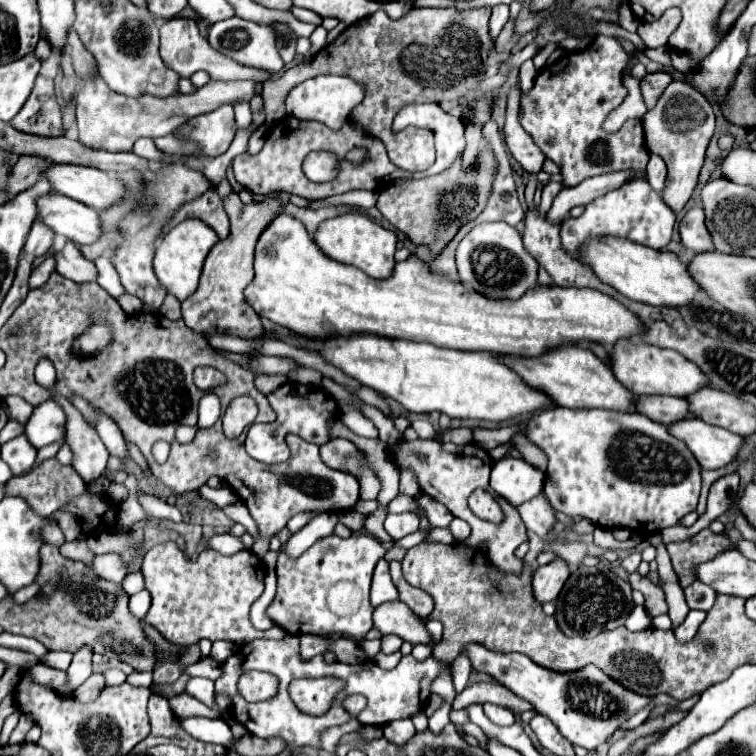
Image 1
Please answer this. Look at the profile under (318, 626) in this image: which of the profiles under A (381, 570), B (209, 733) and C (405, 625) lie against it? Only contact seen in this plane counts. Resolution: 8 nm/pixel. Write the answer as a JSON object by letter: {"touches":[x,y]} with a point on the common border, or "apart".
{"A":{"touches":[371,582]},"B":"apart","C":{"touches":[372,616]}}

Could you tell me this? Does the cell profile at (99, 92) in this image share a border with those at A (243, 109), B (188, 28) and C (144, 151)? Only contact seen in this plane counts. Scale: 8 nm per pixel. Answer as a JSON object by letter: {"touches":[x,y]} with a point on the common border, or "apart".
{"A":{"touches":[241,100]},"B":{"touches":[235,80]},"C":{"touches":[138,139]}}

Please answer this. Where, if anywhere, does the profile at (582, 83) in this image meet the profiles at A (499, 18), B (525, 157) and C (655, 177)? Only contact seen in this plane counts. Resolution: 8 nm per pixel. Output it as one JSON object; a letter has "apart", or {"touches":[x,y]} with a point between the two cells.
{"A":"apart","B":{"touches":[526,130]},"C":{"touches":[647,163]}}

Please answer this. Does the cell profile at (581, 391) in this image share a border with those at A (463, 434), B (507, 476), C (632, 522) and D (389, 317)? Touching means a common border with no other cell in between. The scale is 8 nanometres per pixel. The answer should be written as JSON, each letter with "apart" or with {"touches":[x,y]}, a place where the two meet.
{"A":"apart","B":"apart","C":{"touches":[593,407]},"D":{"touches":[540,354]}}

